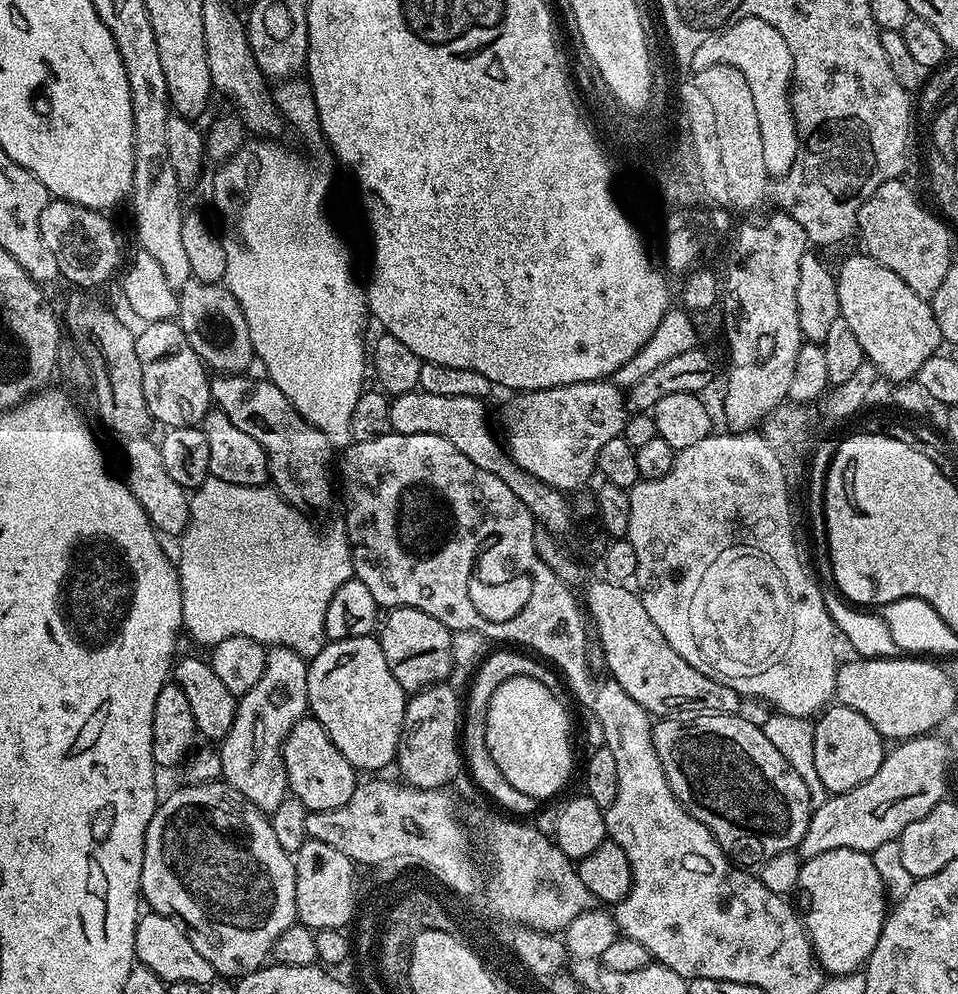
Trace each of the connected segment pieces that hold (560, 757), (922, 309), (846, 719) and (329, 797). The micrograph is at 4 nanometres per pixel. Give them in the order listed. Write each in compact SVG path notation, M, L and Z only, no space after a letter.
M519 676L502 682L502 686L494 690L486 710L486 750L490 750L494 766L502 770L506 782L510 782L514 790L522 790L522 794L530 794L530 798L538 802L558 795L572 776L572 740L568 737L572 724L568 721L563 702L556 695L553 689L542 686L542 682Z
M867 254L852 256L836 272L836 285L838 286L838 302L840 303L840 319L854 330L858 343L862 346L864 355L876 367L877 373L891 382L908 381L915 377L917 370L931 356L941 351L942 337L940 327L932 313L931 303L925 297L914 294L894 270L882 266Z
M839 702L833 705L833 708L828 708L821 714L820 720L815 721L814 730L814 770L818 770L818 778L822 782L825 793L828 794L854 790L854 786L862 786L862 782L874 778L878 766L882 766L886 755L884 737L878 734L878 730L874 730L874 726L870 726L870 722L866 722L862 714L858 714L858 710L850 710Z
M311 718L297 722L284 742L283 753L288 791L301 800L309 812L334 810L350 802L358 783L357 769L344 757L342 750L330 742L330 734L326 734L319 722Z

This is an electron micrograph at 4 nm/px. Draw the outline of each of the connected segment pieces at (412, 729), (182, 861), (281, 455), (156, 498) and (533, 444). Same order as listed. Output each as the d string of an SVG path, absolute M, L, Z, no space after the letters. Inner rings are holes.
M447 683L432 685L413 693L405 703L404 724L400 731L396 766L409 787L443 789L462 772L463 753L460 743L462 704Z
M223 779L210 780L207 784L195 782L180 788L156 805L154 818L144 839L144 857L140 890L142 900L151 911L175 922L190 938L194 950L214 966L214 970L224 978L248 976L251 972L265 967L273 955L278 938L292 924L297 923L296 861L272 836L272 822L265 813L254 807L250 801ZM245 828L248 836L264 844L264 852L272 856L272 892L268 889L268 872L256 861L256 856L248 848L236 841L236 832Z
M218 374L211 380L211 396L219 411L230 418L230 422L250 435L267 454L269 479L273 487L288 504L303 512L322 509L330 500L330 462L334 449L320 430L308 422L293 408L293 404L282 394L275 383L267 378L250 378L248 374Z
M147 435L133 436L125 443L128 444L124 448L124 460L128 463L128 489L134 494L134 498L138 498L142 510L146 510L148 520L157 533L165 537L183 537L184 531L188 529L189 493L182 486L178 486L174 478L170 478L170 473L162 462L159 443L155 439L148 439Z
M611 379L587 380L586 382L578 382L577 384L563 384L562 386L554 386L553 388L539 388L533 392L520 392L508 405L504 408L504 436L502 432L502 440L506 445L506 450L512 456L514 462L518 462L518 466L522 466L522 470L526 470L526 474L530 474L534 478L538 478L542 482L546 482L552 488L558 488L561 492L571 493L571 488L580 488L587 482L596 472L596 459L598 458L598 450L602 450L602 446L606 446L606 442L610 442L610 438L621 435L624 431L624 422L626 419L626 396L621 389L617 388Z

